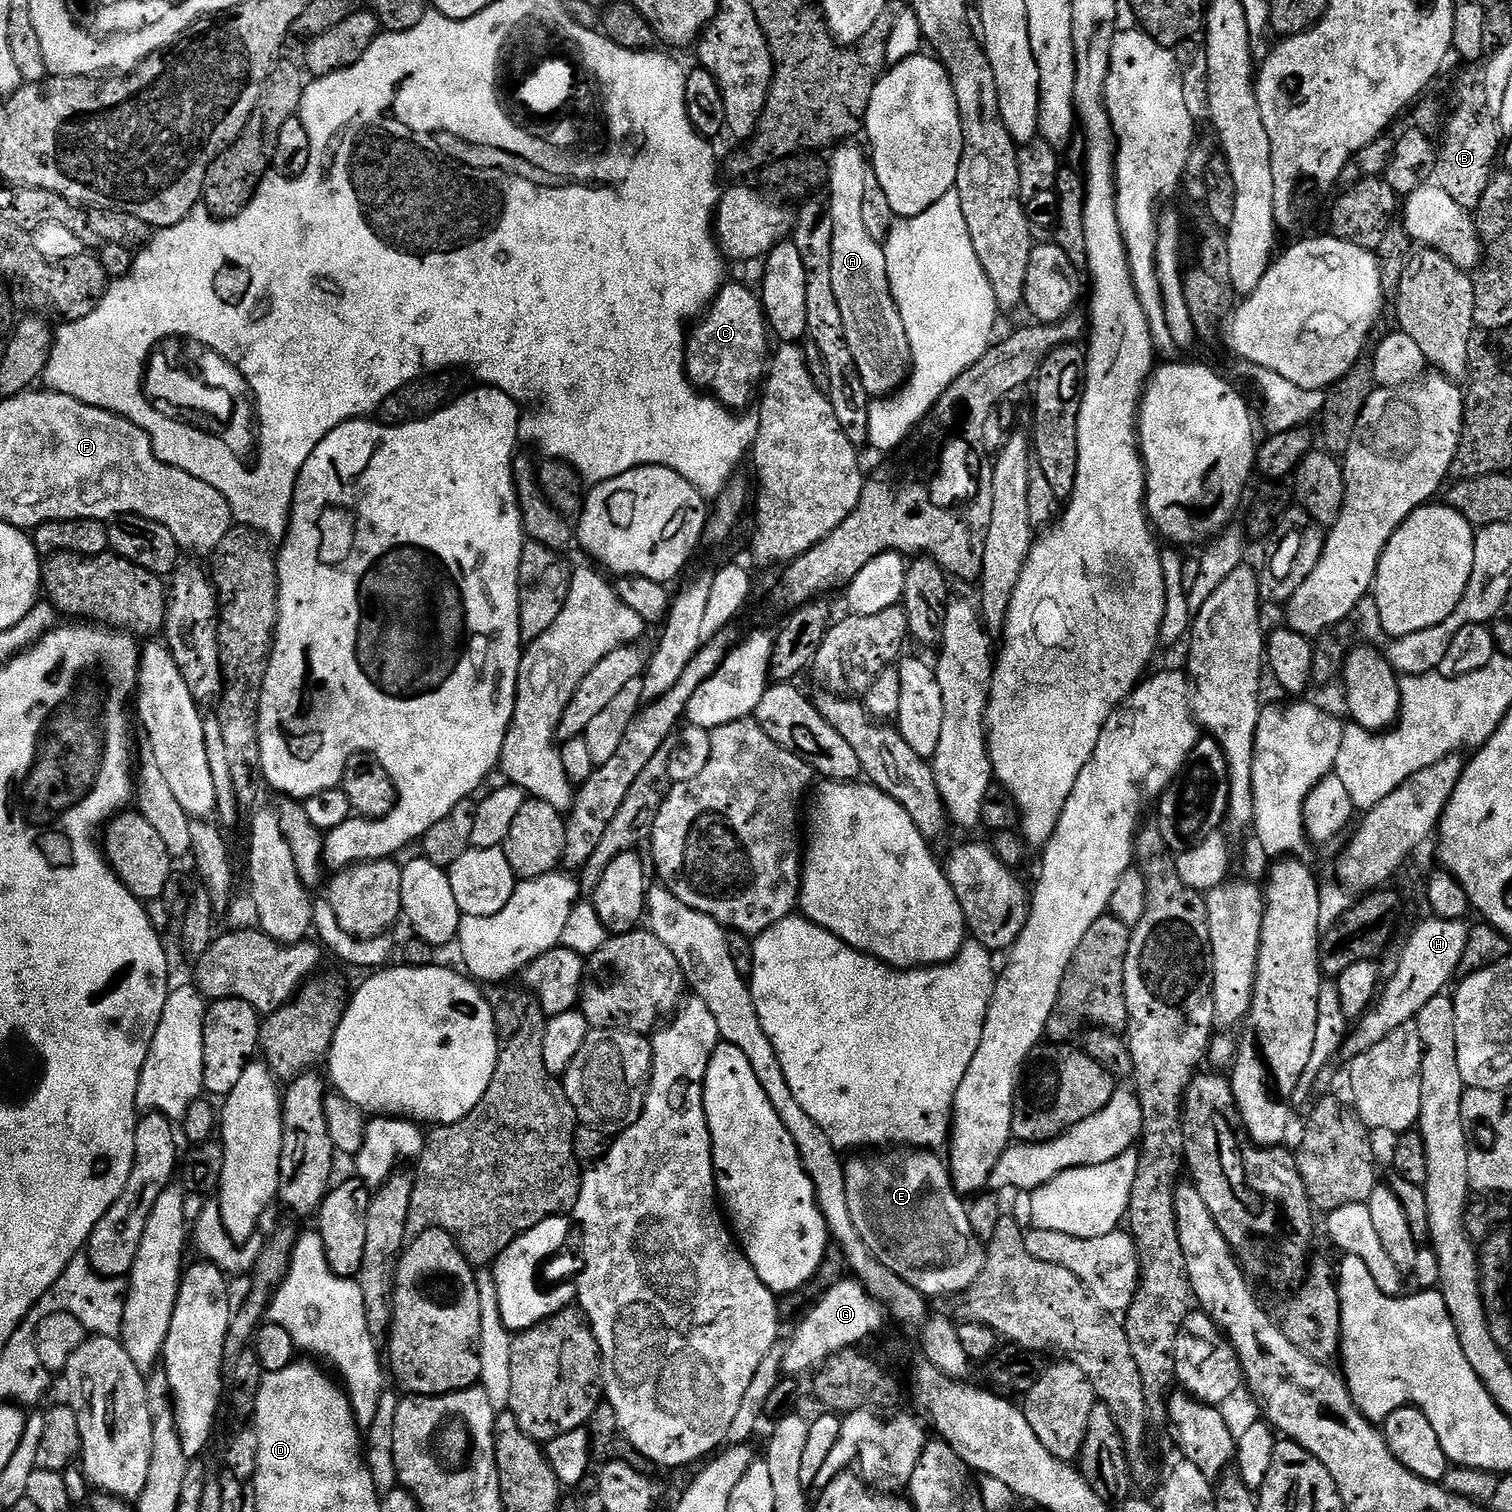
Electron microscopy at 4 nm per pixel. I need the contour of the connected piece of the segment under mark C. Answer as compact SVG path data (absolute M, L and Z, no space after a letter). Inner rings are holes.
M725 283L686 336L684 370L693 388L729 410L744 408L751 400L753 403L770 359L768 336L770 340L770 329L764 319L764 305L760 303L759 295L740 284Z

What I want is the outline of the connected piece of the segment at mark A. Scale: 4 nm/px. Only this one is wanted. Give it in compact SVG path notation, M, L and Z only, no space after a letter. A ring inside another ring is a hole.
M856 142L841 143L831 153L832 160L827 161L826 207L833 226L830 279L842 314L842 330L846 330L846 346L854 356L858 378L869 397L888 398L907 381L912 355L906 328L902 326L902 314L898 314L890 290L883 243L872 240L862 222L862 193L866 190L866 174L870 168L865 149L861 148Z

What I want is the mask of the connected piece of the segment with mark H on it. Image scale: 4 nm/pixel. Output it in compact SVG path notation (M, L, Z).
M1427 918L1412 932L1412 937L1404 944L1398 955L1394 974L1387 977L1382 991L1374 1003L1359 1019L1360 1025L1351 1029L1342 1045L1343 1055L1351 1058L1360 1056L1366 1050L1378 1046L1386 1034L1398 1030L1406 1022L1415 1020L1416 1015L1430 1002L1430 998L1441 995L1444 988L1460 970L1462 953L1466 950L1469 925L1464 920L1438 920Z

